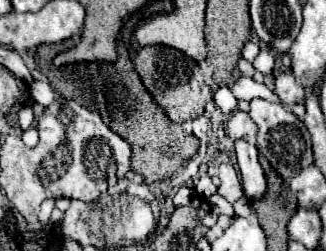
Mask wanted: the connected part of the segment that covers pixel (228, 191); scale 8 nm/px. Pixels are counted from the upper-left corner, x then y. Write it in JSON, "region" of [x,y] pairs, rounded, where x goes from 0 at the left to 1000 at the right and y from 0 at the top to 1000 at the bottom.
{"region":[[[681,649],[675,657],[675,681],[669,681],[669,705],[675,705],[675,745],[669,745],[669,769],[681,785],[693,785],[706,809],[730,801],[748,769],[742,769],[742,745],[736,745],[736,713],[730,713],[730,689],[724,673],[706,657],[706,649]]]}

